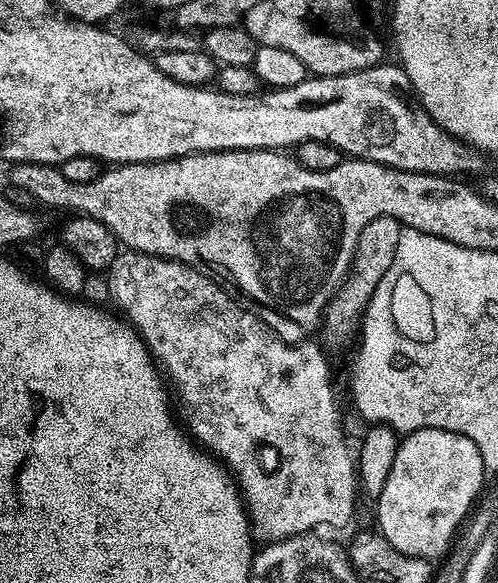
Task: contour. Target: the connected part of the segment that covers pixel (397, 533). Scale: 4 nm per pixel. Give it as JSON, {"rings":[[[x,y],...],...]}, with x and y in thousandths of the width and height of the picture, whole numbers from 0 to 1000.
{"rings":[[[847,734],[815,743],[803,753],[797,786],[789,786],[789,806],[781,806],[781,820],[773,820],[773,840],[765,840],[757,852],[759,911],[805,950],[833,952],[863,962],[871,962],[873,954],[888,955],[948,877],[938,856],[944,852],[942,846],[954,844],[958,835],[958,798],[966,787],[966,772],[958,772],[958,765],[942,758],[942,751],[916,741]]]}

